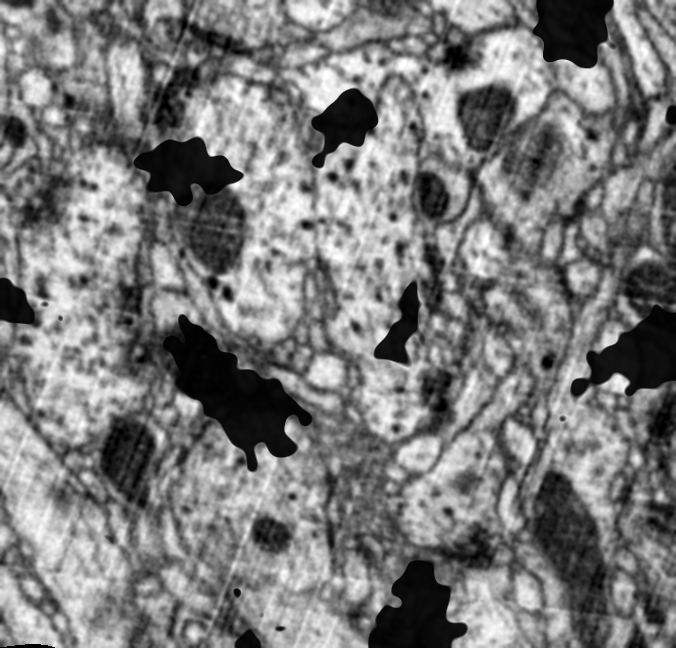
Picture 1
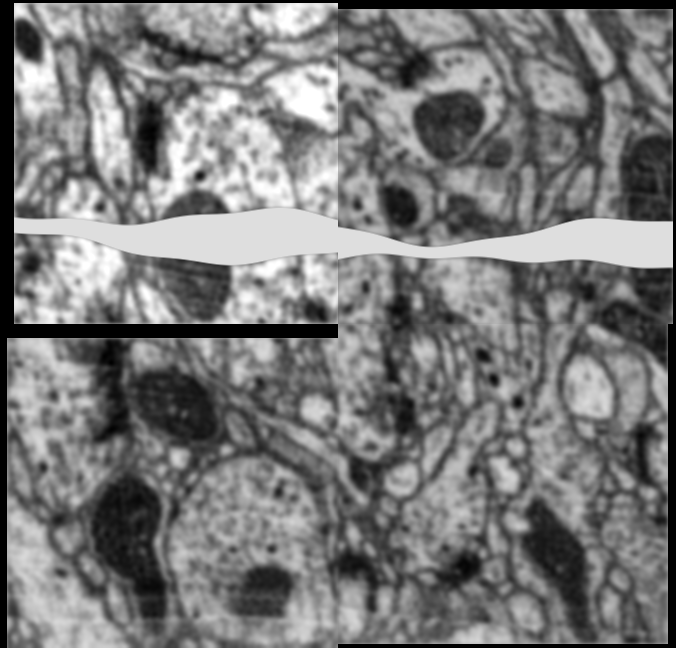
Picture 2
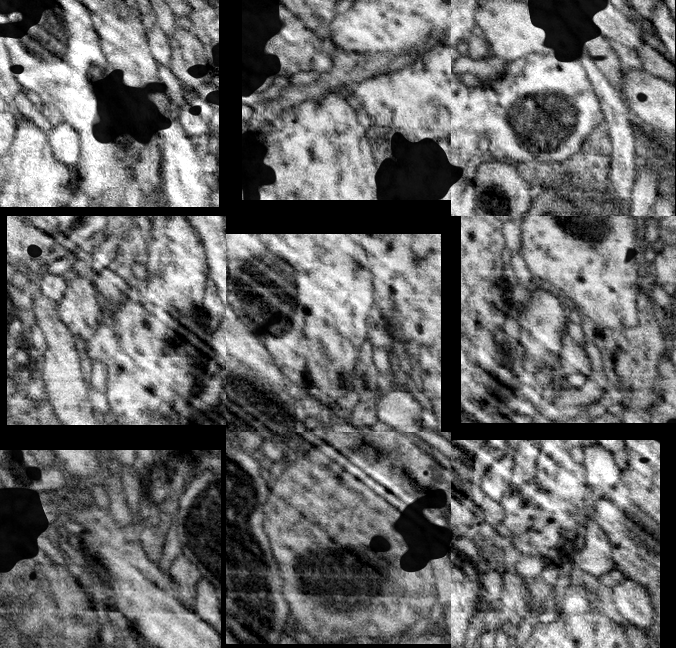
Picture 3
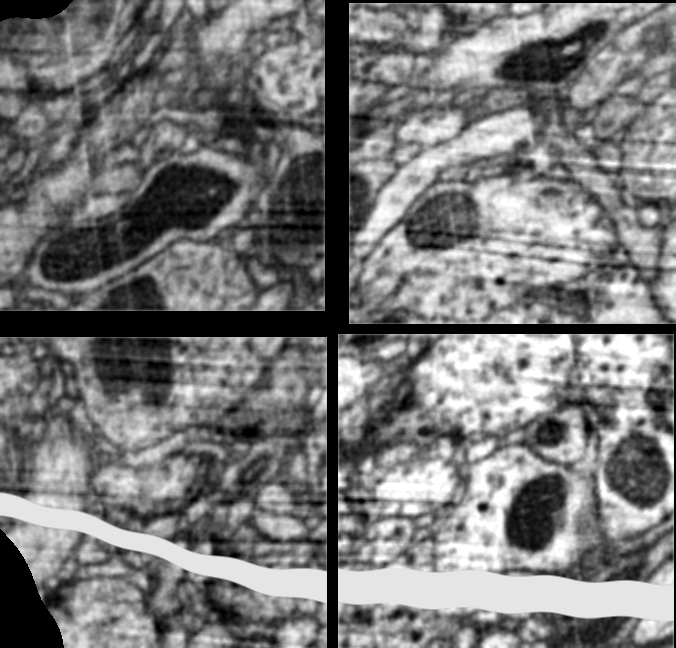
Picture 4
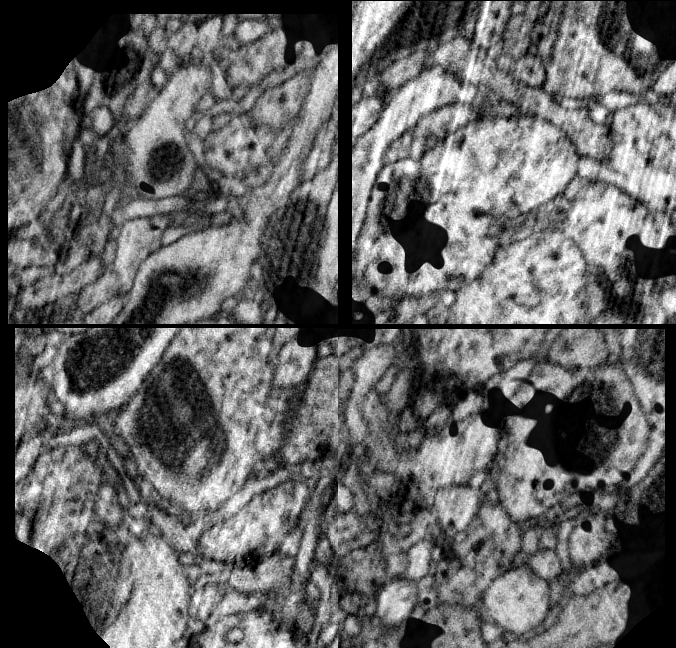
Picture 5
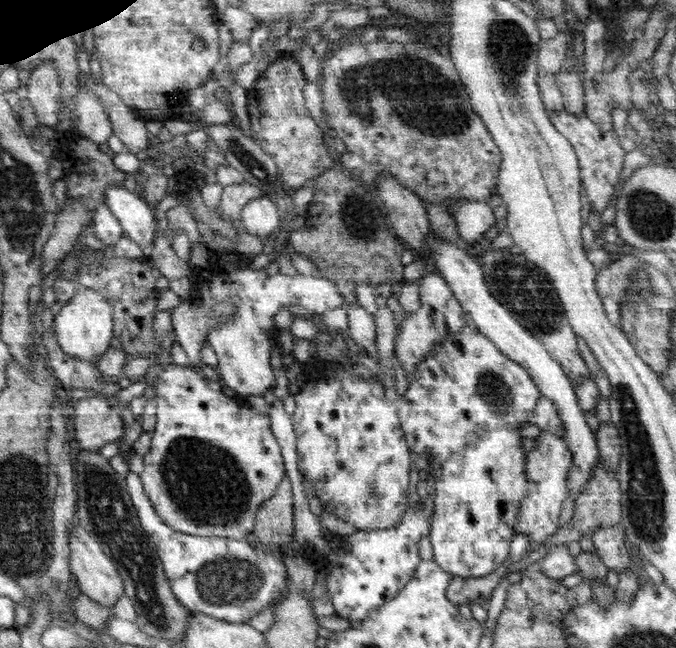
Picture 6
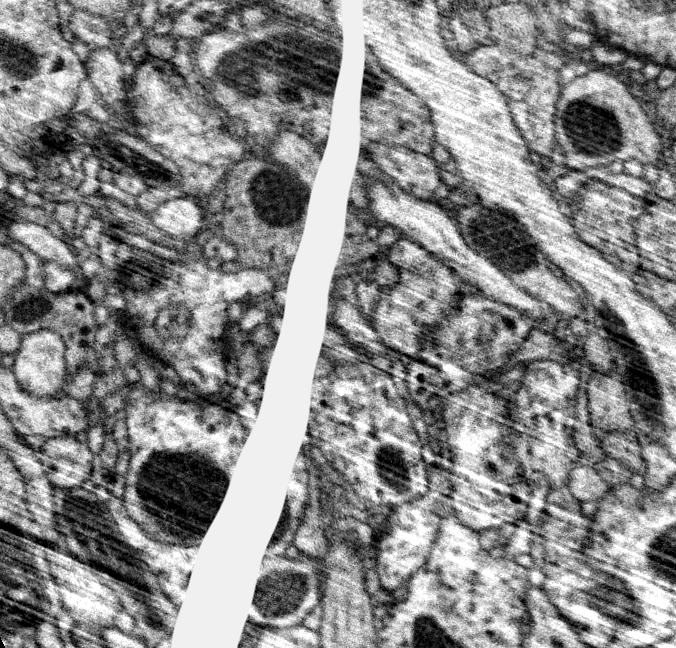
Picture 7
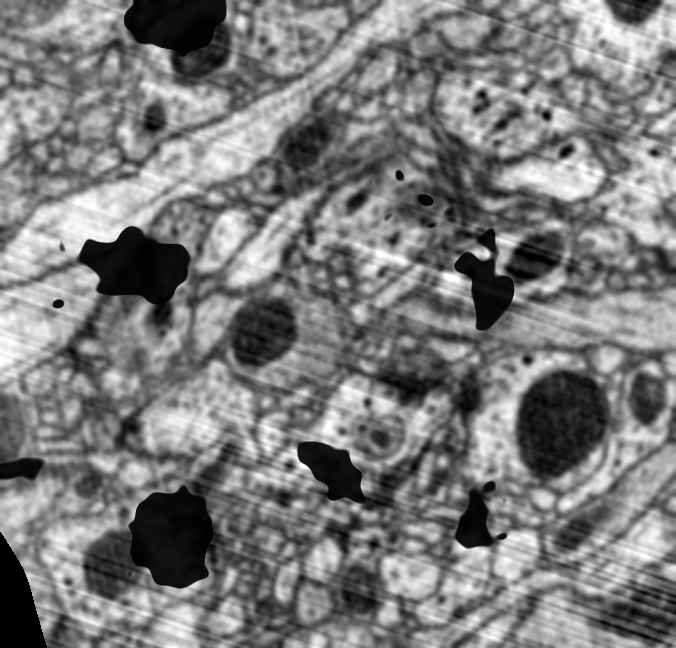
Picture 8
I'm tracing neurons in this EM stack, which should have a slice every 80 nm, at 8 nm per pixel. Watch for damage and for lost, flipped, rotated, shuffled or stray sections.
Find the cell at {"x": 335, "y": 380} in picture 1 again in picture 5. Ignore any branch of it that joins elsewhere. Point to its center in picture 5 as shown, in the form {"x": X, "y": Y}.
{"x": 367, "y": 370}

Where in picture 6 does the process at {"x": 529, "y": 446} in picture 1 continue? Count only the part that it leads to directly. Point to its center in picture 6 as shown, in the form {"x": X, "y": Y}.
{"x": 137, "y": 219}

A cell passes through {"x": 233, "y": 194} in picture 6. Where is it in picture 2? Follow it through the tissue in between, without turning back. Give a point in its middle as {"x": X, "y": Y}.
{"x": 436, "y": 444}

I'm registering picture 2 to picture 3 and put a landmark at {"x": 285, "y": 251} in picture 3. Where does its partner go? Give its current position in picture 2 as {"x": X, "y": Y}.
{"x": 217, "y": 195}

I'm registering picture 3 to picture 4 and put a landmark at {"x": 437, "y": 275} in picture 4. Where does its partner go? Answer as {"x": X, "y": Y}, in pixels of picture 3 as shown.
{"x": 322, "y": 315}

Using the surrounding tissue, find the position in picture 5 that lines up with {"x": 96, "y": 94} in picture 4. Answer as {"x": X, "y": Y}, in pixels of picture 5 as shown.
{"x": 57, "y": 224}

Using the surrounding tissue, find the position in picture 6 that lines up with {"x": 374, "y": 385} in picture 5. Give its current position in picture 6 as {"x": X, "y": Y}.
{"x": 340, "y": 308}

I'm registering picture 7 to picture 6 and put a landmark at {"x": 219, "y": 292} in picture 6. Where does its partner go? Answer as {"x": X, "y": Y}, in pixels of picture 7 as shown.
{"x": 160, "y": 304}

